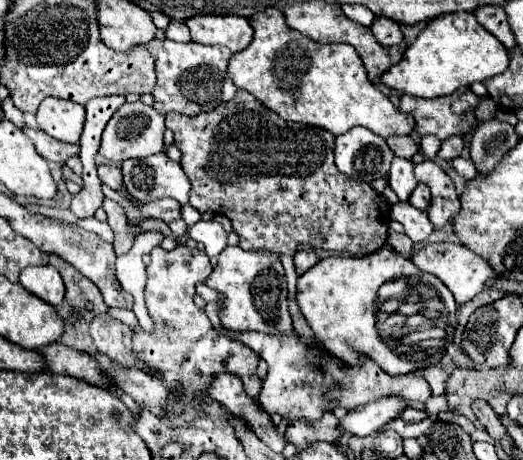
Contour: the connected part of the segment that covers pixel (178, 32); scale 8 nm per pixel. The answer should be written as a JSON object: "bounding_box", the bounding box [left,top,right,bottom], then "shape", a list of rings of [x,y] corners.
{"bounding_box":[166,20,190,42],"shape":[[[172,20],[170,26],[166,28],[166,38],[174,40],[174,42],[190,42],[190,30],[184,22]]]}

